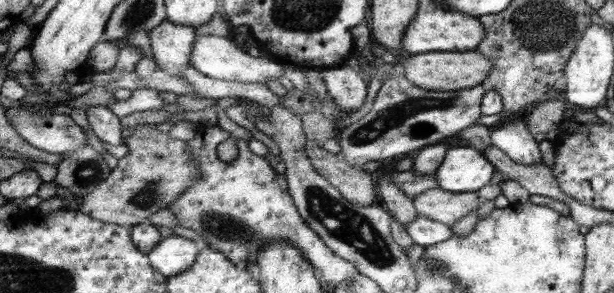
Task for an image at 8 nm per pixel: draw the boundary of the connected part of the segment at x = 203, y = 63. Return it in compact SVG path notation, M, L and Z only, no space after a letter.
M196 36L189 61L193 68L217 80L267 84L269 78L278 79L284 73L281 62L278 63L271 57L253 57L239 48L232 38Z

